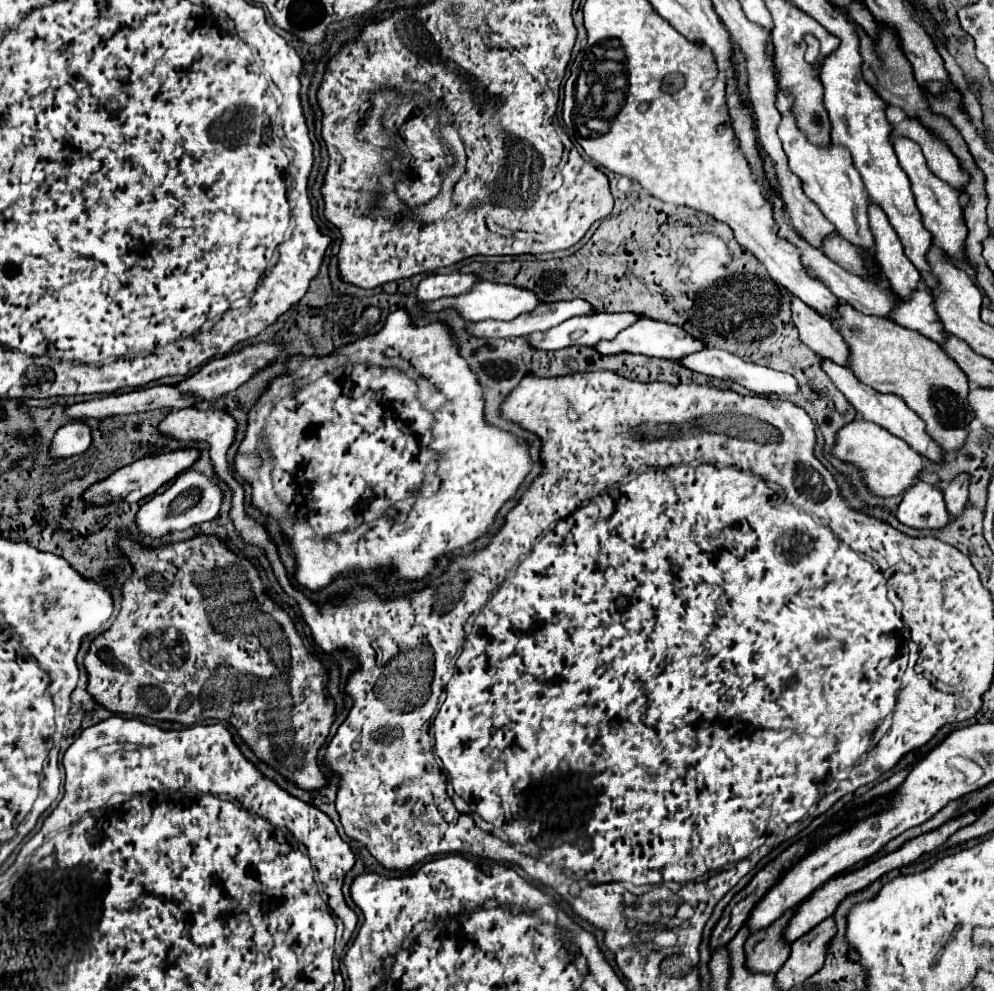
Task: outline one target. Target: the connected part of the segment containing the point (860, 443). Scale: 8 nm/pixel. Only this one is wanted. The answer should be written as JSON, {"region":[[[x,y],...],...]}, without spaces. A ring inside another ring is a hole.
{"region":[[[856,419],[838,431],[832,453],[842,461],[860,467],[864,471],[864,481],[868,487],[882,497],[900,495],[910,489],[916,483],[916,473],[922,469],[922,457],[904,439],[898,439],[884,427],[878,427],[864,419]]]}

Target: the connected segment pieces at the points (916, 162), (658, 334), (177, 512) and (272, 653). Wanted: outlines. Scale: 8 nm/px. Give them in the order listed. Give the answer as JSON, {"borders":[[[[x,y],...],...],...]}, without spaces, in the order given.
{"borders":[[[[900,137],[900,139],[894,141],[894,151],[896,151],[898,161],[904,167],[906,175],[910,177],[912,193],[914,193],[916,205],[922,213],[924,227],[932,233],[932,243],[936,243],[948,255],[954,255],[956,259],[964,259],[964,239],[966,239],[968,229],[966,229],[964,217],[962,217],[960,193],[954,187],[950,187],[948,183],[942,183],[936,175],[930,173],[930,169],[926,167],[926,159],[920,151],[920,145],[916,145],[914,141],[910,141],[906,137]]],[[[640,319],[634,325],[626,327],[616,335],[612,341],[600,341],[596,345],[596,351],[602,355],[614,355],[614,353],[640,353],[648,357],[662,357],[662,359],[682,359],[694,351],[702,351],[706,343],[694,339],[690,333],[686,333],[682,327],[672,325],[672,323],[662,323],[654,319]]],[[[184,471],[174,479],[174,483],[164,493],[154,495],[138,509],[138,513],[134,517],[134,525],[140,535],[158,539],[172,531],[184,531],[184,529],[200,525],[204,521],[212,521],[220,509],[220,503],[222,503],[222,491],[216,481],[204,477],[196,471]]],[[[198,535],[194,539],[172,543],[172,545],[160,547],[160,549],[152,549],[152,551],[146,551],[146,547],[138,547],[136,543],[132,543],[130,539],[124,537],[120,541],[120,547],[130,557],[130,561],[134,565],[134,573],[124,583],[124,601],[122,601],[118,617],[114,619],[112,627],[106,633],[98,635],[92,641],[90,651],[86,653],[86,659],[84,659],[88,677],[90,677],[88,691],[96,699],[96,703],[106,707],[108,711],[140,715],[140,717],[150,717],[150,719],[168,719],[168,721],[178,721],[184,725],[196,725],[204,719],[214,719],[214,717],[220,721],[230,721],[236,727],[236,731],[240,733],[240,737],[258,755],[258,759],[266,761],[270,767],[280,771],[286,779],[294,781],[298,787],[308,789],[308,791],[324,787],[326,775],[320,771],[320,767],[316,763],[316,753],[324,745],[324,741],[328,737],[328,729],[334,721],[334,703],[328,703],[326,693],[316,693],[314,689],[310,689],[308,681],[314,675],[326,675],[326,671],[320,665],[320,661],[314,659],[314,655],[308,653],[308,649],[302,645],[302,639],[298,637],[290,615],[284,613],[282,609],[278,609],[266,597],[264,587],[258,577],[258,571],[246,559],[230,553],[216,537],[206,537],[206,535]]]]}

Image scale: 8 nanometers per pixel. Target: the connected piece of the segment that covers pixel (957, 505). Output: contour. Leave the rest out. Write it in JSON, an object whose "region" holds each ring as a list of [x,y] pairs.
{"region":[[[960,473],[954,477],[954,481],[944,489],[944,501],[950,515],[960,515],[966,501],[968,501],[968,485],[972,481],[972,475]]]}

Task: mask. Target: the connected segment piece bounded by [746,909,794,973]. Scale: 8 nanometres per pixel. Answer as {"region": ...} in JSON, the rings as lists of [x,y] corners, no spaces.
{"region":[[[794,909],[786,911],[768,929],[758,931],[758,933],[750,935],[750,939],[746,939],[746,963],[750,963],[750,971],[776,973],[784,965],[784,961],[790,955],[790,945],[784,943],[782,931],[784,931],[792,911]]]}

